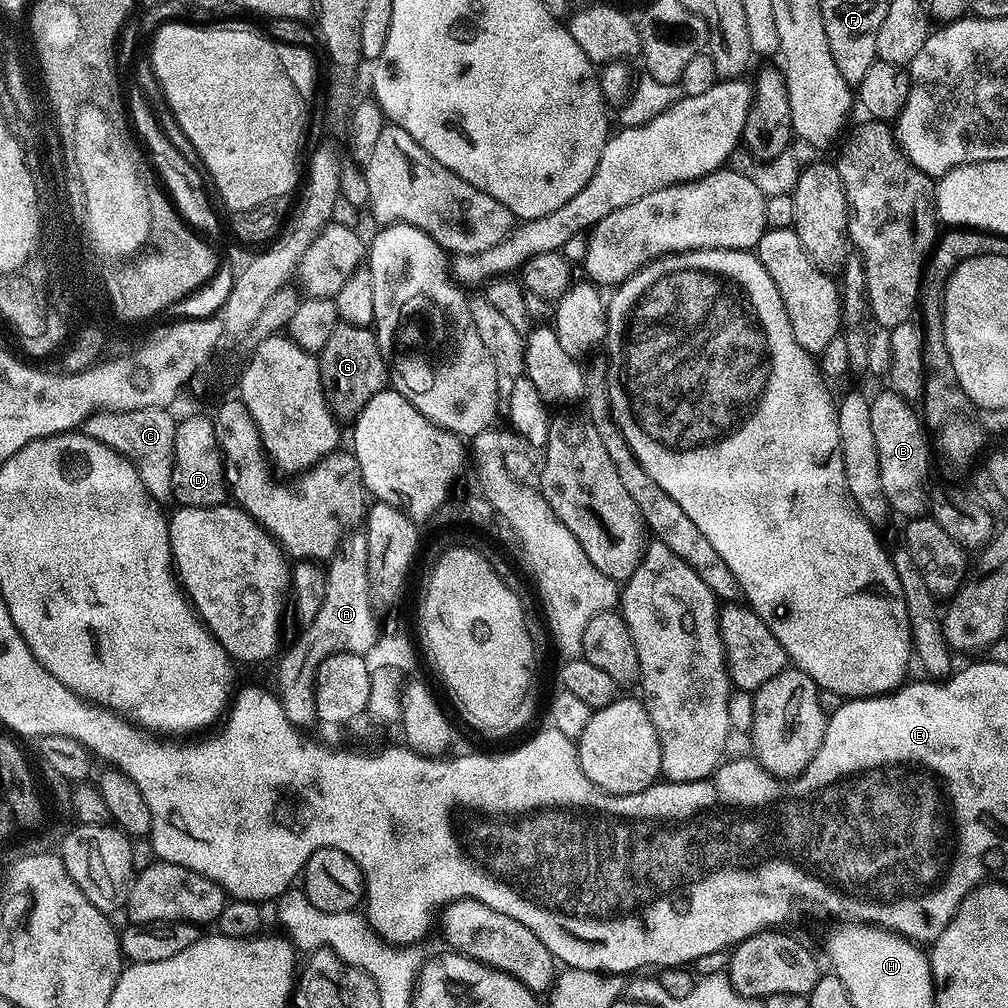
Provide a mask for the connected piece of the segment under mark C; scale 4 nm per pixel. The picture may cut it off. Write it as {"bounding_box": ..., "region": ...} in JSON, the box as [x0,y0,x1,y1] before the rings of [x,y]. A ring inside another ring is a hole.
{"bounding_box":[82,408,177,506],"region":[[[143,408],[121,412],[96,412],[82,425],[85,436],[94,438],[122,454],[138,470],[148,493],[161,506],[173,503],[174,497],[174,434],[177,417],[171,416],[168,408]]]}

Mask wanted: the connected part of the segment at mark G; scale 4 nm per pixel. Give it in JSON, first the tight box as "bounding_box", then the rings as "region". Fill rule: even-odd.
{"bounding_box":[318,323,389,421],"region":[[[337,323],[326,346],[318,353],[318,359],[324,397],[328,400],[328,409],[337,421],[355,421],[366,402],[370,402],[374,394],[385,391],[389,383],[388,367],[376,341],[376,333],[371,327],[359,328],[353,324]]]}

